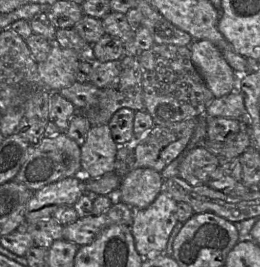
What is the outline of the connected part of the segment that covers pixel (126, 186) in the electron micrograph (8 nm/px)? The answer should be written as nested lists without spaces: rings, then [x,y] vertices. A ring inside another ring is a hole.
[[[136,168],[122,179],[119,199],[131,208],[147,208],[163,190],[164,180],[151,168]]]

